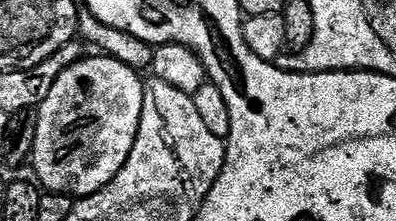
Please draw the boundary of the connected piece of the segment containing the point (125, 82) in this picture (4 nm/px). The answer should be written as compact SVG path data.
M93 55L69 66L37 109L36 142L29 160L35 163L34 179L48 193L82 198L101 191L125 166L137 138L144 85L140 73L112 56Z

